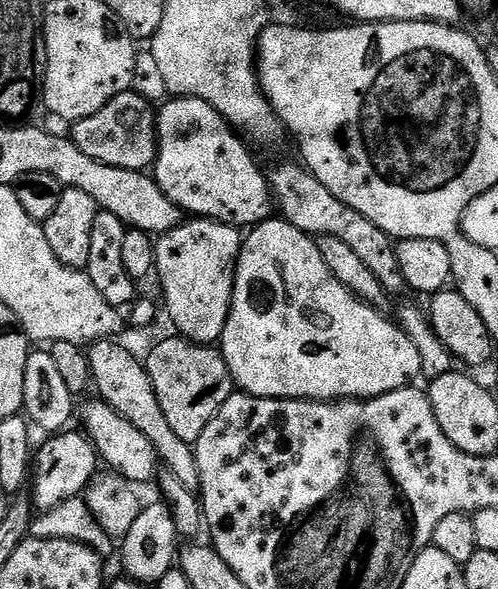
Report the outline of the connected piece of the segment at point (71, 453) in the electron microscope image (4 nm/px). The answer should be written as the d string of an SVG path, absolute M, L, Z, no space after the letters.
M62 431L48 438L45 446L36 450L31 462L31 500L38 510L53 509L73 497L81 497L98 476L99 456L97 449L84 432Z

